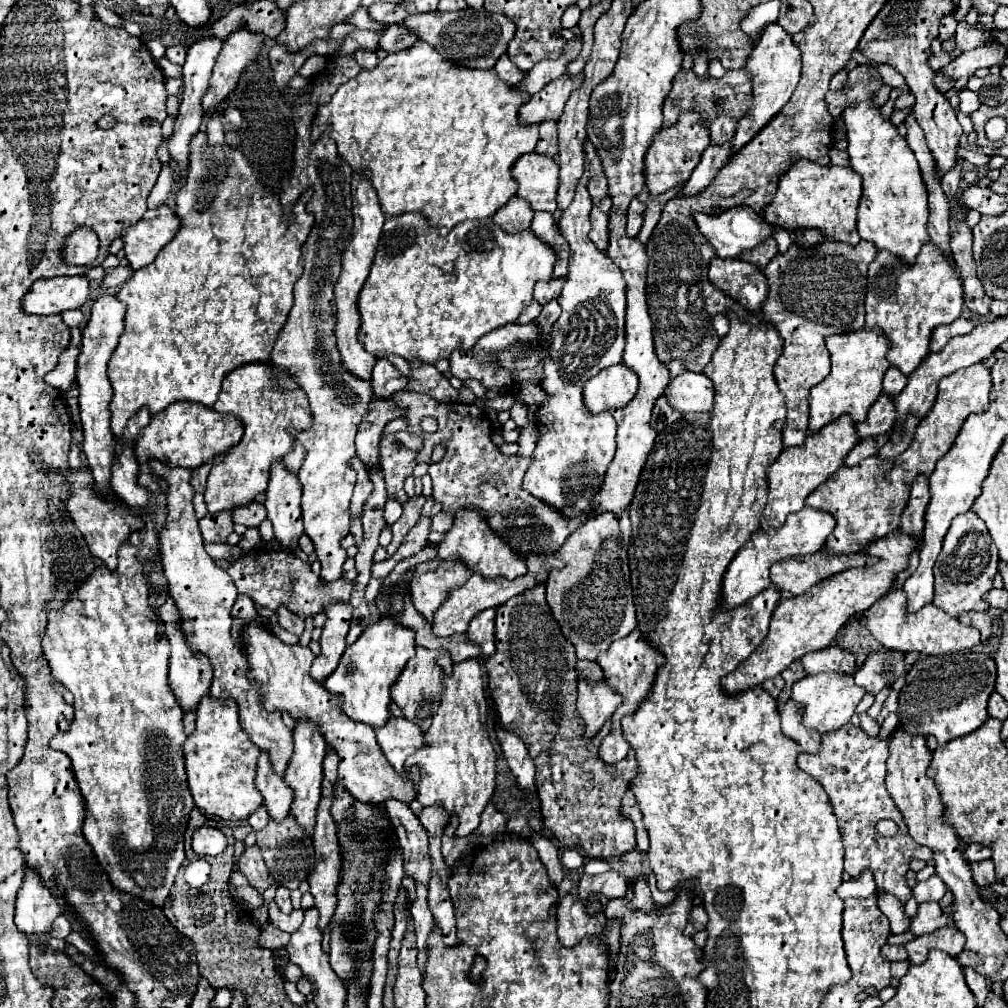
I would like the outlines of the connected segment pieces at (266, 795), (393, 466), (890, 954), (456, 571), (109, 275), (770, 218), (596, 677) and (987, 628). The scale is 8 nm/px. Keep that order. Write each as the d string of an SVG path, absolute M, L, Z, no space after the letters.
M261 751L259 761L257 761L257 777L255 777L255 787L263 795L263 803L275 821L283 821L283 817L289 813L291 803L293 803L293 791L285 783L283 775L275 773L271 767L271 761L267 757L267 751Z
M387 435L379 443L381 449L381 469L387 483L387 497L397 499L399 503L405 503L409 497L403 489L405 477L413 473L415 463L415 451L409 451L403 445L397 445L397 439L393 435Z
M883 945L881 949L883 957L887 957L889 961L907 961L907 951L903 945Z
M441 563L437 571L411 579L411 603L427 623L433 623L435 611L447 601L451 591L461 587L469 577L471 571L467 571L467 567L459 567L459 563Z
M113 267L113 269L105 269L105 279L103 279L103 287L119 287L123 285L129 277L131 277L131 267Z
M797 159L777 179L777 193L763 211L763 219L787 231L799 227L815 227L827 231L835 241L857 245L861 239L855 231L857 203L861 199L861 179L851 167L821 167L807 159Z
M579 659L577 665L575 665L575 671L579 673L579 677L587 677L591 681L603 681L603 673L601 673L601 667L595 663L595 661L587 661L587 659Z
M971 613L971 615L961 615L959 619L963 625L971 625L981 631L981 641L987 643L991 635L991 617L987 613Z

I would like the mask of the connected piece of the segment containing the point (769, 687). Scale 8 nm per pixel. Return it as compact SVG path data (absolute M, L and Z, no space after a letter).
M773 677L773 679L769 679L769 681L765 681L765 683L761 683L761 687L771 695L771 697L779 697L779 693L781 693L781 689L783 689L783 677Z

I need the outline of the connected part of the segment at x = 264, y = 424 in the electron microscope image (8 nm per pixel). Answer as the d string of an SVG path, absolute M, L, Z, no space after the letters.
M249 363L231 371L231 375L227 375L223 381L223 389L213 409L221 415L237 415L245 427L245 435L241 443L235 445L227 455L221 455L213 461L205 489L205 503L209 513L225 509L231 511L237 505L255 501L255 497L267 489L271 465L281 461L295 447L297 437L287 429L293 427L297 431L305 431L313 425L303 391L299 391L291 379L275 379L275 383L269 383L269 377L271 365Z

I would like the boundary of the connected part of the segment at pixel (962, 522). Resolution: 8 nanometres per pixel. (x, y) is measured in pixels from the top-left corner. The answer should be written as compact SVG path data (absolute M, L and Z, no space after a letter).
M973 509L953 519L943 549L935 561L935 607L945 611L951 617L959 617L969 611L987 611L989 605L983 601L983 595L993 587L993 577L997 573L997 547L983 523Z

